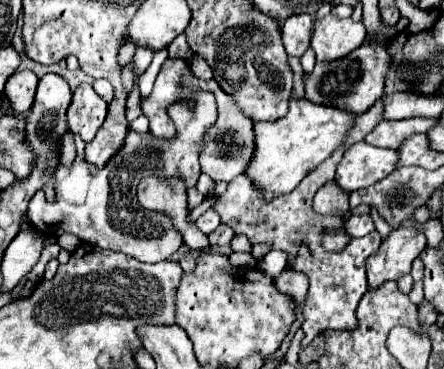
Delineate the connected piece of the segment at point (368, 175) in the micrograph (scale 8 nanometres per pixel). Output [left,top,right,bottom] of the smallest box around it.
[336,140,398,192]

